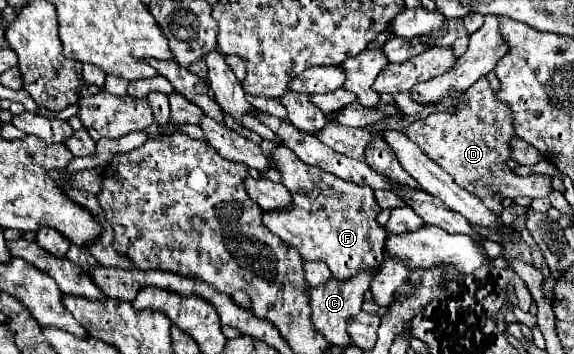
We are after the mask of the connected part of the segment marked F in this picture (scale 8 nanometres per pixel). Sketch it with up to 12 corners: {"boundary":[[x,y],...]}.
{"boundary":[[271,155],[293,205],[265,227],[347,281],[383,261],[373,191]]}

